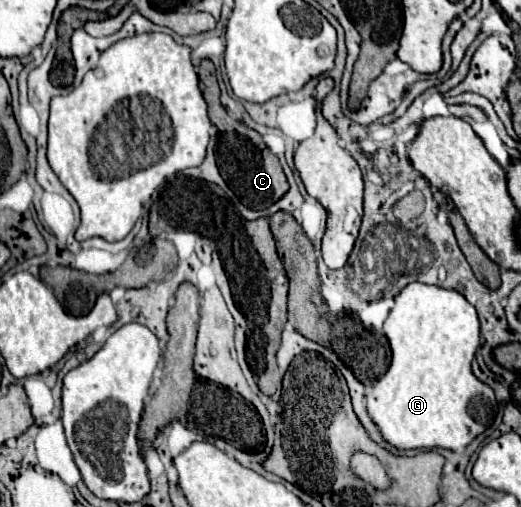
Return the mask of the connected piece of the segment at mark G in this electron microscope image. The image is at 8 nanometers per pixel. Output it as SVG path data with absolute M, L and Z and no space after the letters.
M422 282L408 284L394 298L394 308L384 322L384 336L390 342L390 366L368 392L366 408L388 444L398 450L448 448L460 452L494 422L498 408L494 390L480 382L470 368L480 342L480 322L474 306L460 292Z

